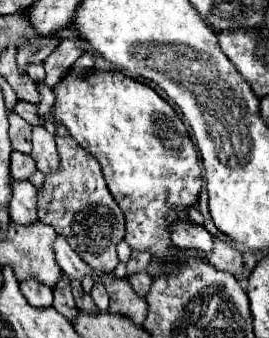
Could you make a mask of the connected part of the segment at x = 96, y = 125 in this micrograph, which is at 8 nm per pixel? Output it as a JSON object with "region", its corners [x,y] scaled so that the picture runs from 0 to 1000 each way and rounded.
{"region":[[[260,201],[260,219],[245,219],[223,249],[193,260],[193,272],[208,284],[208,302],[186,325],[201,361],[230,367],[260,391],[260,402],[290,426],[305,426],[305,438],[364,467],[379,491],[394,550],[468,639],[461,710],[491,740],[558,740],[587,769],[639,769],[662,734],[639,728],[617,675],[647,651],[691,651],[684,615],[714,609],[736,592],[751,556],[736,450],[654,325],[558,254],[476,231],[454,213],[349,207],[297,225]]]}

